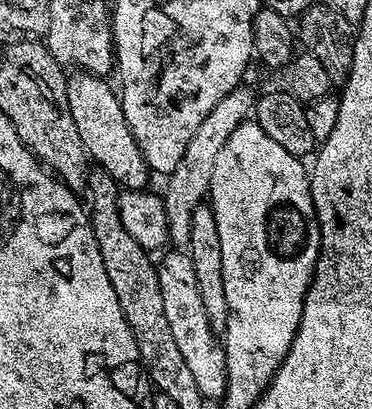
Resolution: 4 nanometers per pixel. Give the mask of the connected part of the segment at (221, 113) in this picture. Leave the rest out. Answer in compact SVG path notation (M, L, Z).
M241 83L229 88L228 92L221 96L220 102L202 119L202 127L194 131L194 139L186 148L182 149L182 159L178 159L178 167L174 167L172 173L167 174L168 186L162 190L162 198L165 205L166 223L169 227L168 241L176 247L188 247L191 243L190 227L193 222L194 209L205 204L212 187L214 175L214 162L218 159L218 151L230 139L236 128L249 120L254 109L254 93L247 89L247 84Z

